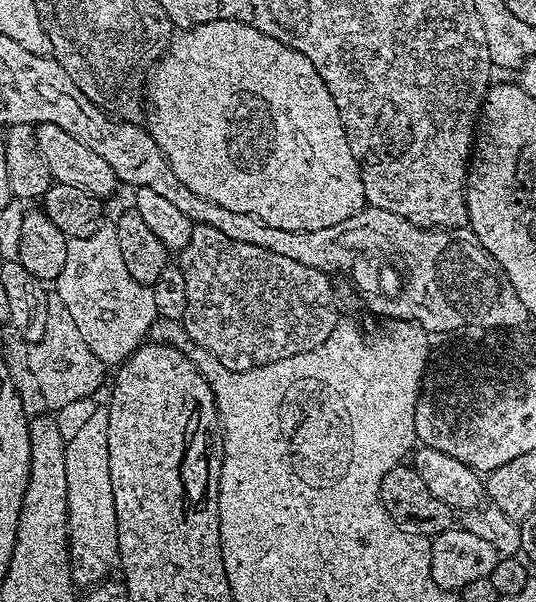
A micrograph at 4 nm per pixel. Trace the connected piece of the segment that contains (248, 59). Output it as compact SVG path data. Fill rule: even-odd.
M217 20L216 22L197 24L194 28L179 31L171 39L166 55L154 65L149 73L144 85L144 104L148 109L148 120L150 116L149 134L156 142L156 146L160 146L162 152L168 153L170 165L176 178L180 178L180 182L184 182L184 186L188 186L194 193L200 194L200 198L208 198L208 202L219 202L220 198L230 198L226 196L238 196L239 201L237 200L233 207L239 214L252 214L256 218L268 222L268 226L277 226L279 230L324 230L324 226L336 226L336 222L344 222L344 218L352 218L352 214L367 207L362 171L352 154L352 146L348 146L348 138L344 126L340 122L338 107L336 102L332 102L332 94L328 94L328 86L324 86L324 78L320 78L316 66L308 58L304 58L304 54L284 46L284 42L264 34L252 23L244 20ZM293 112L294 208L269 208L270 199L274 196L274 172L258 163L274 152L274 148L268 140L273 138L274 131L278 128L278 116L290 116Z

